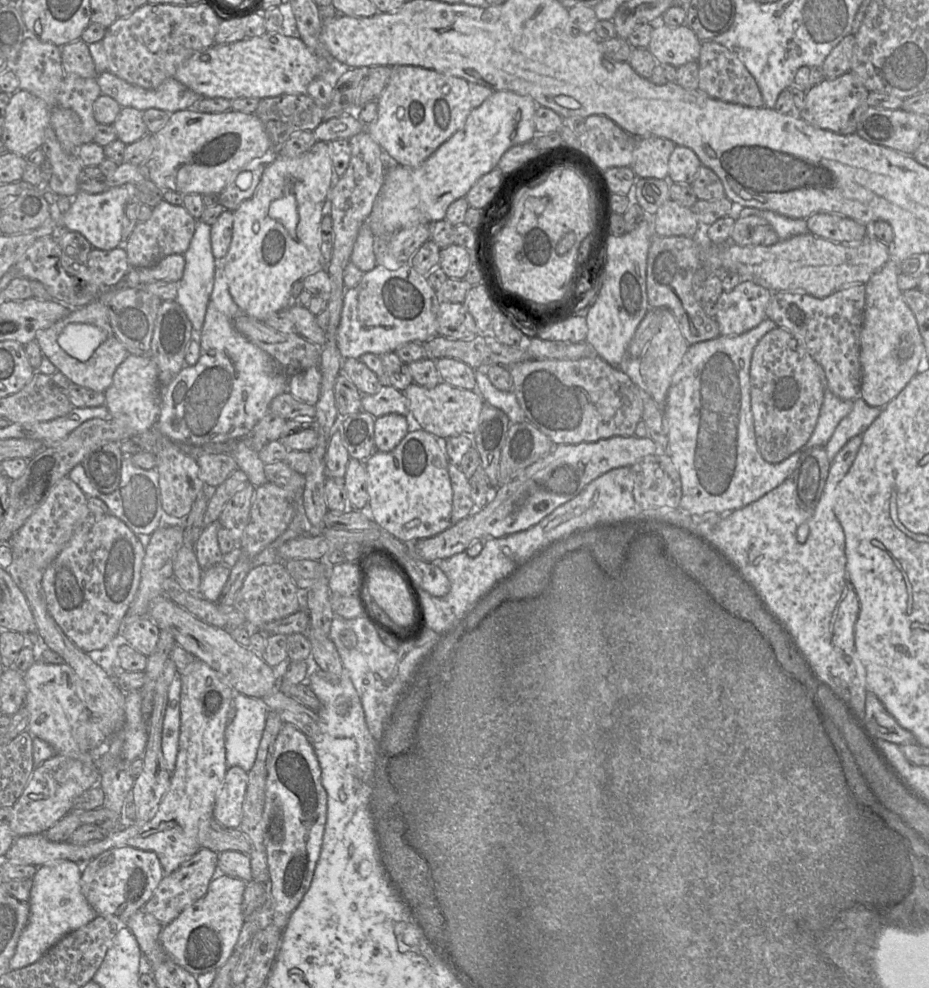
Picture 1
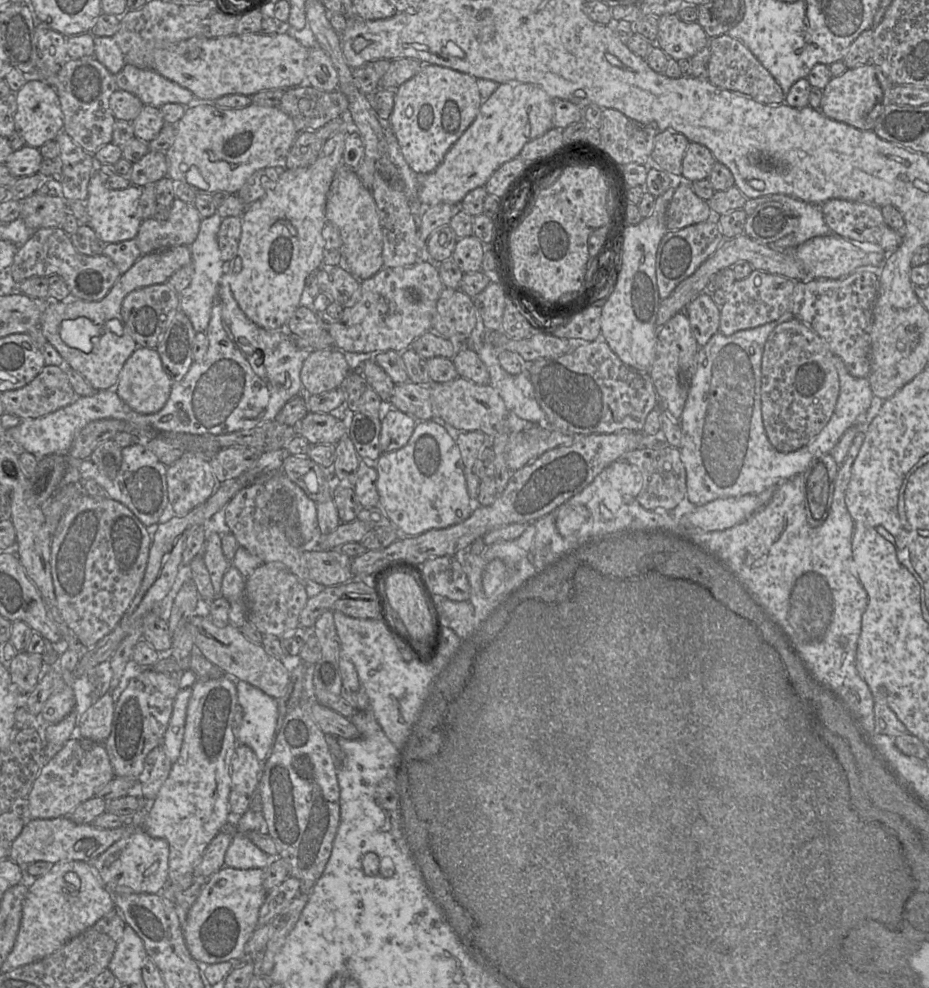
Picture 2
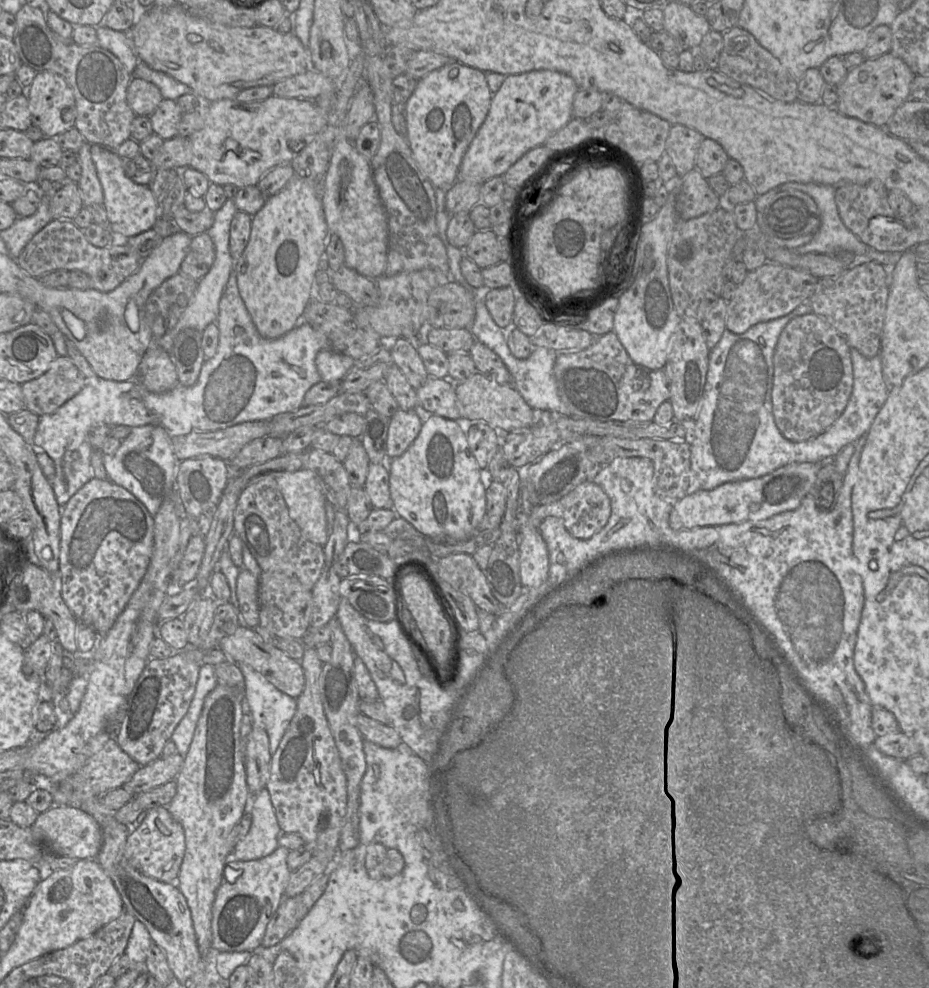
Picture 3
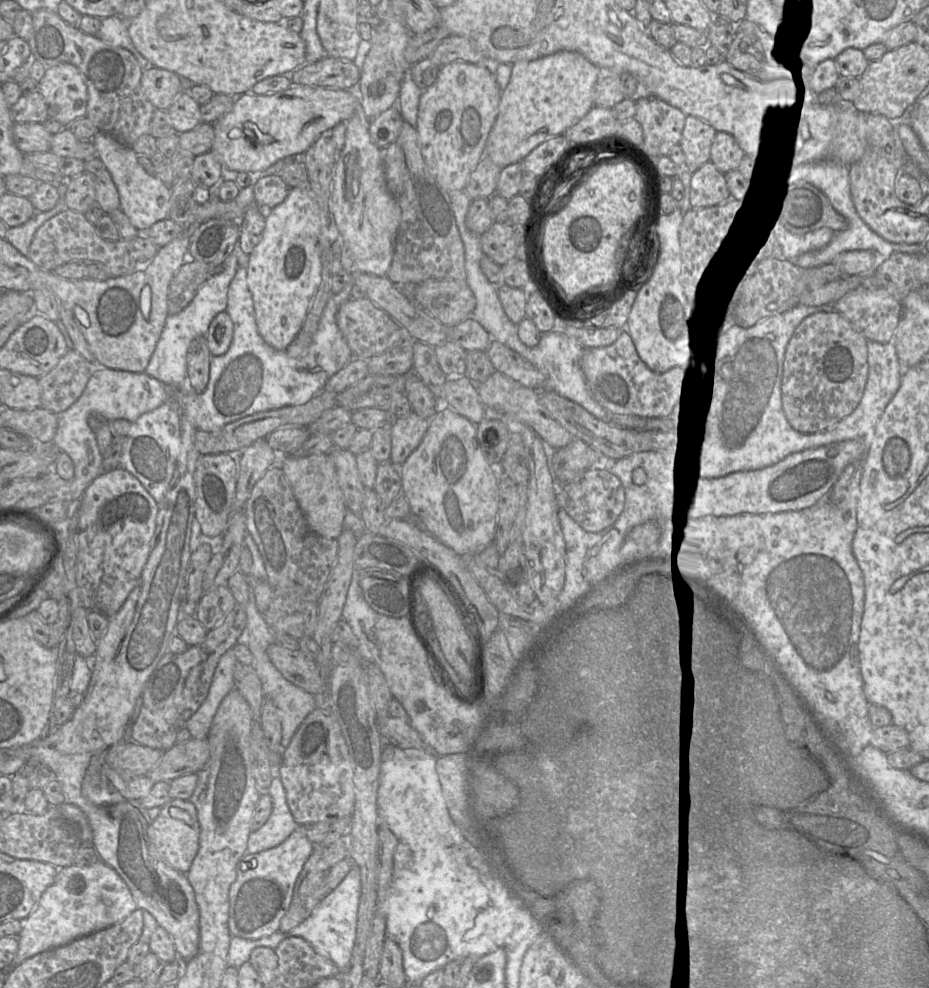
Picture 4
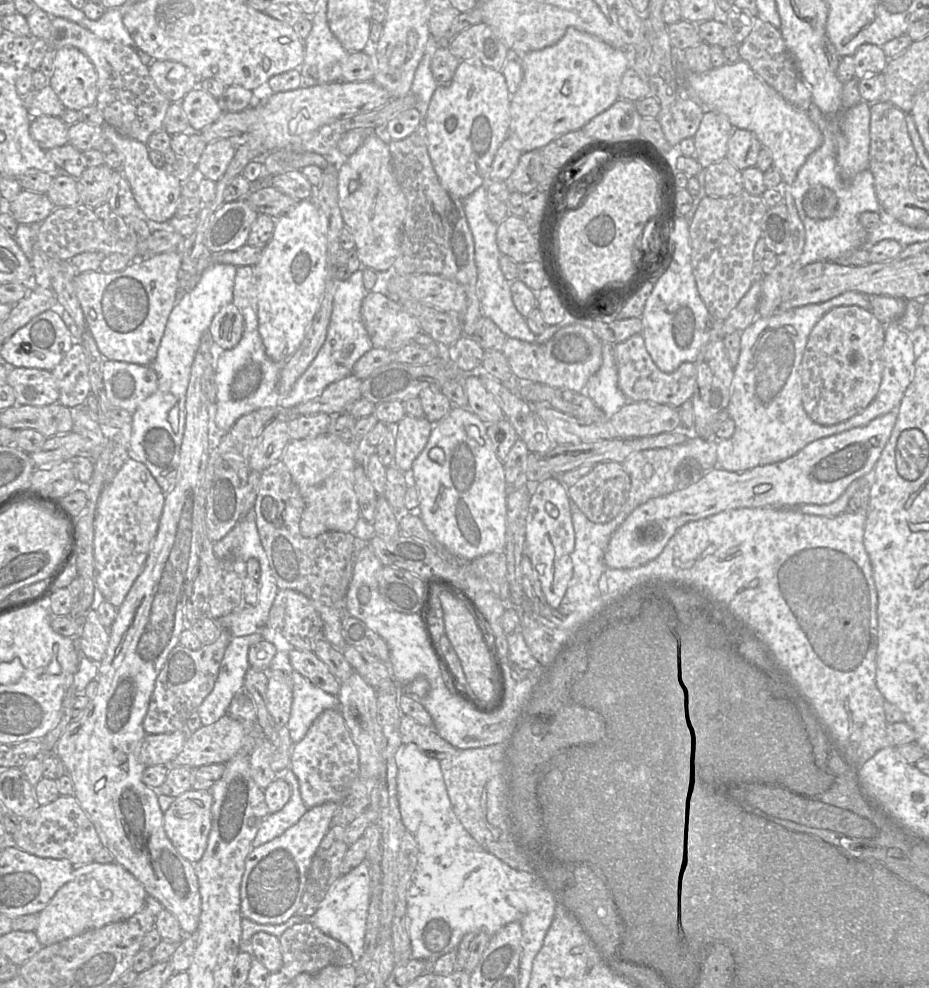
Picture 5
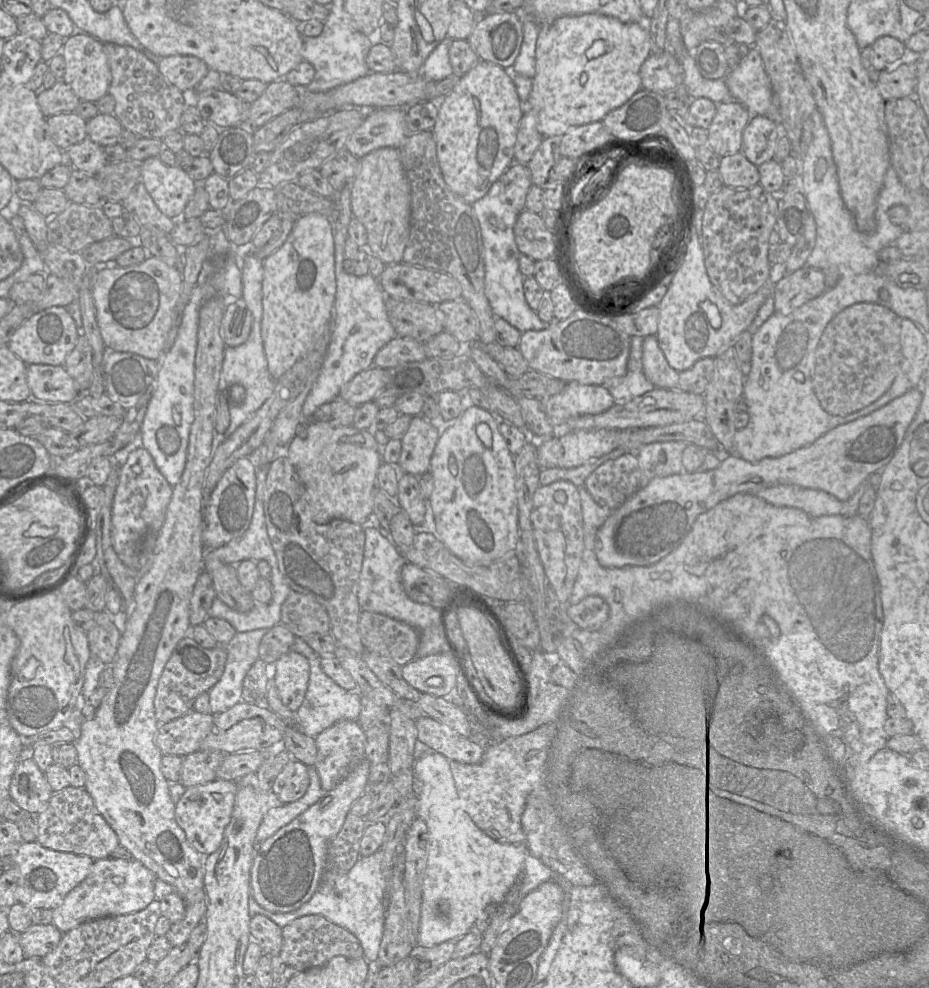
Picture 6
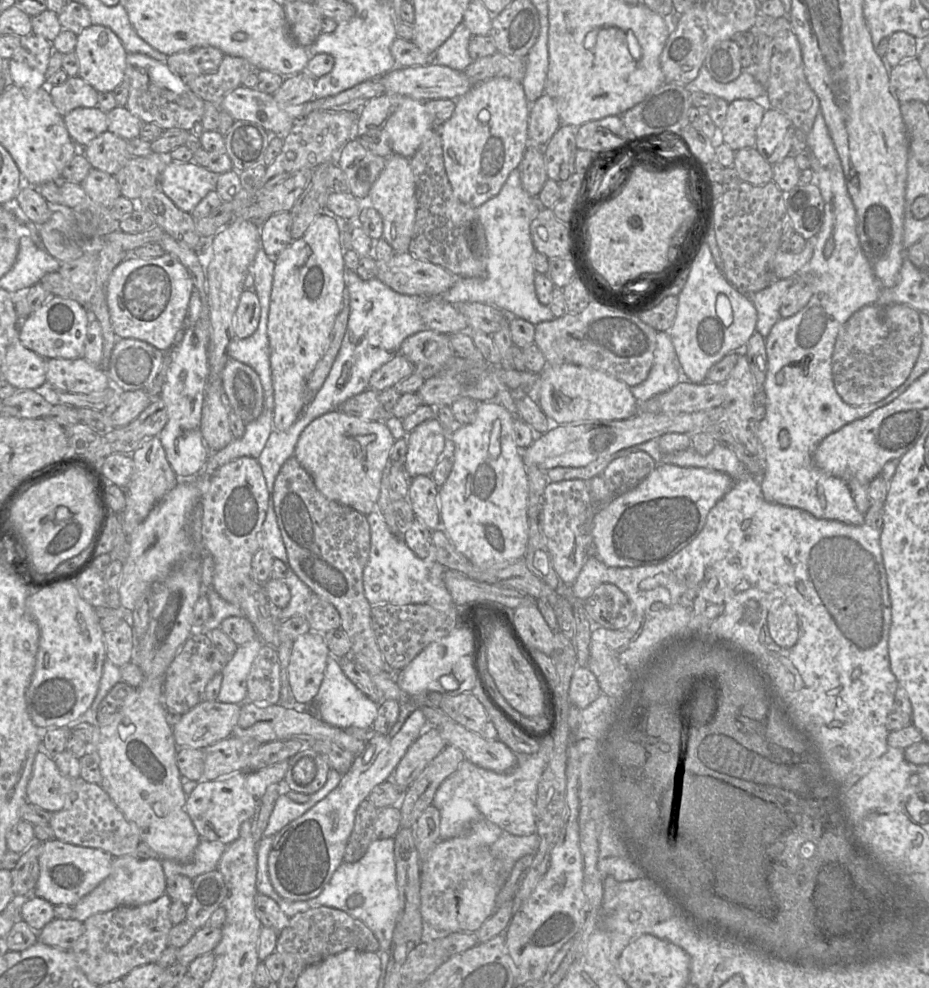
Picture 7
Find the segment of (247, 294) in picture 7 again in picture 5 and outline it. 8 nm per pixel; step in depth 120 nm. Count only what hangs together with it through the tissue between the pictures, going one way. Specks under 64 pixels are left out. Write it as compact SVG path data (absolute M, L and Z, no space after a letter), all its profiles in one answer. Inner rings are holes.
M229 303L213 318L208 333L211 335L216 349L220 351L235 347L243 333L244 320L238 308Z

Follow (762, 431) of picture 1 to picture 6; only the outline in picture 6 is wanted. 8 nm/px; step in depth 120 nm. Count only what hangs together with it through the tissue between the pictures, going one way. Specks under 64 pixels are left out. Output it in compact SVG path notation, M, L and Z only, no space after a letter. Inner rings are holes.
M860 302L827 324L815 350L813 378L815 395L827 413L848 415L876 401L890 388L902 360L901 321L883 305Z

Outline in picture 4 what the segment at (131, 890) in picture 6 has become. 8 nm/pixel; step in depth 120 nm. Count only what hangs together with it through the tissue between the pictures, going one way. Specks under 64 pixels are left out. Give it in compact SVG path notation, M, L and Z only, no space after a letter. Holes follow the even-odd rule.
M102 861L58 868L54 882L43 892L35 909L22 921L18 951L10 969L38 953L69 944L123 921L137 904L124 880Z

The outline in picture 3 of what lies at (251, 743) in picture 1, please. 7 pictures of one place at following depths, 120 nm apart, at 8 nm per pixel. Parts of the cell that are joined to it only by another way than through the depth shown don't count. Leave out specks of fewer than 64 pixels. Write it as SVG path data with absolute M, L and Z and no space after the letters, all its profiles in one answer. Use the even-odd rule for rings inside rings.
M238 664L244 680L244 698L249 706L253 725L263 728L273 755L296 712L293 698L271 684L262 674L246 664Z

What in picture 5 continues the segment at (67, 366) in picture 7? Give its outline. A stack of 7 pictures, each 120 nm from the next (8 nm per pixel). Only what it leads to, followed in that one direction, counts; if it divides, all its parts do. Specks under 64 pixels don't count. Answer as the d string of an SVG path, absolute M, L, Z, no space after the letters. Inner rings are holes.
M9 368L7 383L14 391L15 405L47 406L58 403L59 389L51 371Z

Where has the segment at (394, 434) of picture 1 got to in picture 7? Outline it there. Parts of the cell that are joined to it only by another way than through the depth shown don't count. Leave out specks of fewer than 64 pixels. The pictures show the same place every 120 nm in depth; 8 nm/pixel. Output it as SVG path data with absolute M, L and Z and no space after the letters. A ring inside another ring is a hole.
M435 418L407 434L407 454L403 469L410 478L430 476L443 457L447 431Z

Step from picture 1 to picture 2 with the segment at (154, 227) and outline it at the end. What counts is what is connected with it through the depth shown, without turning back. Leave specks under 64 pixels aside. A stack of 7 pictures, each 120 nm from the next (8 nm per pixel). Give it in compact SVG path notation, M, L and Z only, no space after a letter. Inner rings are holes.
M176 198L167 220L149 217L142 221L134 239L142 255L176 246L190 246L199 233L201 220L192 203Z

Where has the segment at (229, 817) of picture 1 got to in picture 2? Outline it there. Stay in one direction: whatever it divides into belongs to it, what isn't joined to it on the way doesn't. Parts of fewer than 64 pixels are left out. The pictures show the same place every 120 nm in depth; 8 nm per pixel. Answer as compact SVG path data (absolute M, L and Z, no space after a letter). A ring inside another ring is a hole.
M238 744L231 762L231 789L229 809L232 818L239 818L249 809L259 782L263 762L258 760L251 748Z

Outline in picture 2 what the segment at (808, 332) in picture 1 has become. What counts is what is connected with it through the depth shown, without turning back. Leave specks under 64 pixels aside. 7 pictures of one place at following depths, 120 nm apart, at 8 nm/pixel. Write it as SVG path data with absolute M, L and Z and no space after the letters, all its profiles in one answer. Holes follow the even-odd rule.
M858 268L838 279L798 281L788 312L822 337L853 377L867 377L871 368L871 331L878 293L879 269Z

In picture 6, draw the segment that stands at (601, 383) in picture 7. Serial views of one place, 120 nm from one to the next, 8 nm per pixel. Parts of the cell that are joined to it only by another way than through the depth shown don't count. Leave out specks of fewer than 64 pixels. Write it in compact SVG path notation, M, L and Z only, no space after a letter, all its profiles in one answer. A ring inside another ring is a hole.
M574 381L567 382L560 393L540 401L553 426L561 426L571 417L603 413L615 404L603 385L584 385Z

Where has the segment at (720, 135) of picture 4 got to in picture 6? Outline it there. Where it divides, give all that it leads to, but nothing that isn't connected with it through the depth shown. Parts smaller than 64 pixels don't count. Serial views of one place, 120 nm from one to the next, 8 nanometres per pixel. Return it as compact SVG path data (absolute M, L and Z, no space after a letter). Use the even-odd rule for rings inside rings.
M752 115L743 131L740 152L751 163L760 166L773 159L781 133L782 122L776 123L766 116Z

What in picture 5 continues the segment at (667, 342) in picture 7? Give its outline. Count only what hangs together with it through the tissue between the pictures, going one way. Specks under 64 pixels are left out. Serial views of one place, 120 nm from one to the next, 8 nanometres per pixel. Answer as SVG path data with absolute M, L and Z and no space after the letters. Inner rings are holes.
M603 343L602 364L584 388L584 393L606 416L613 415L628 403L627 398L618 387L618 374L614 358L615 345Z

